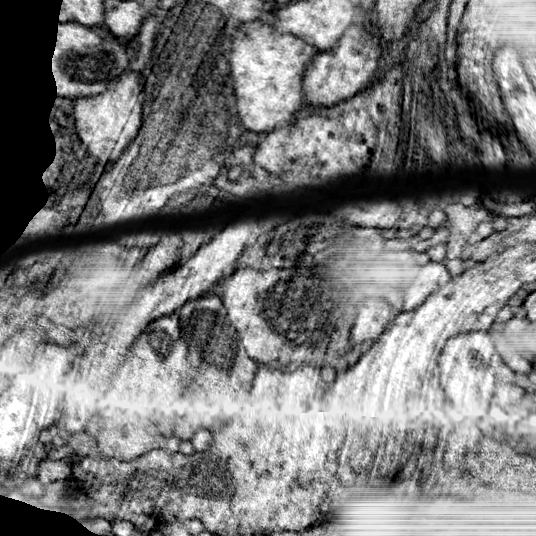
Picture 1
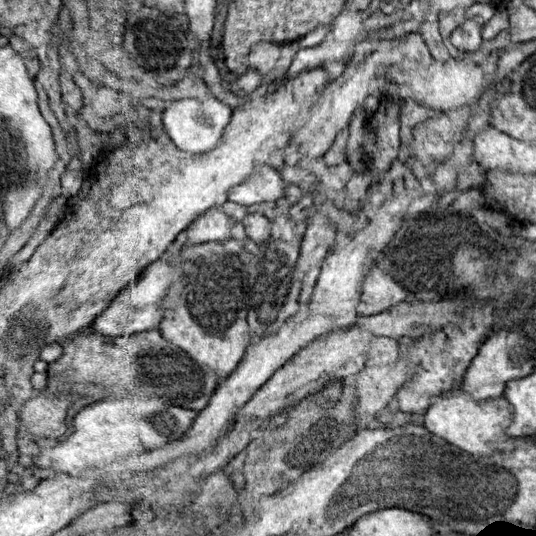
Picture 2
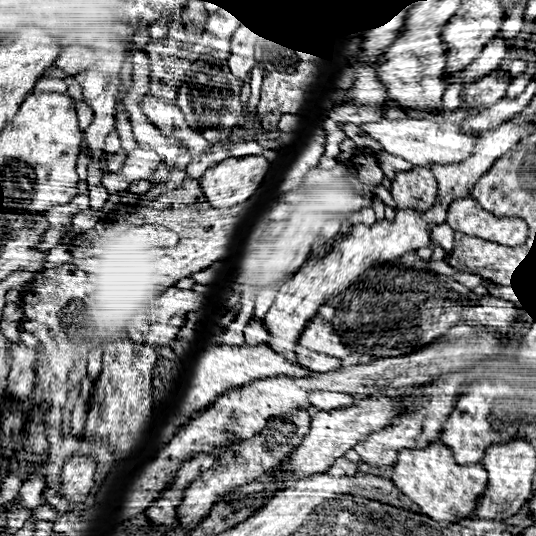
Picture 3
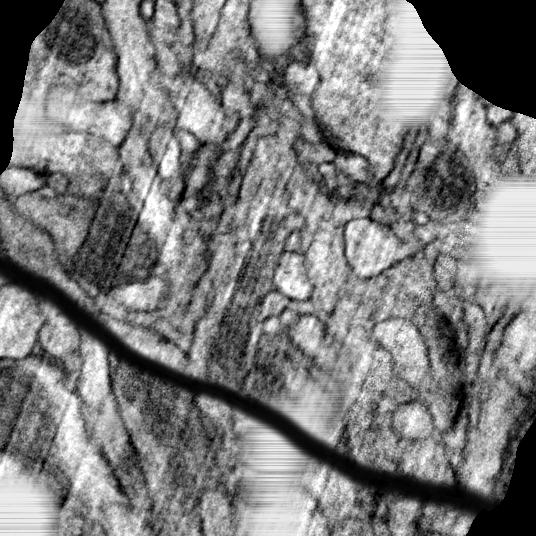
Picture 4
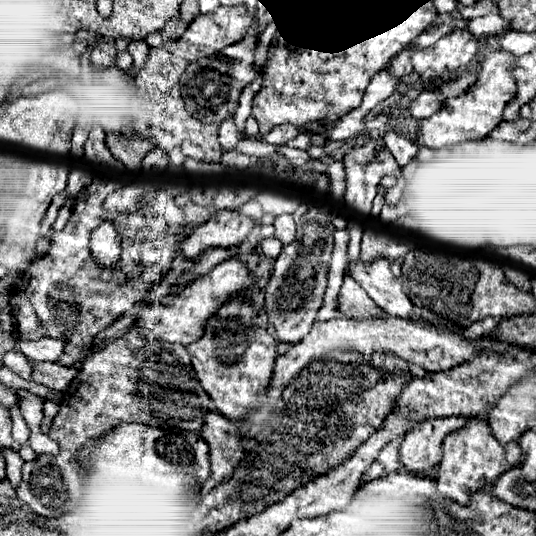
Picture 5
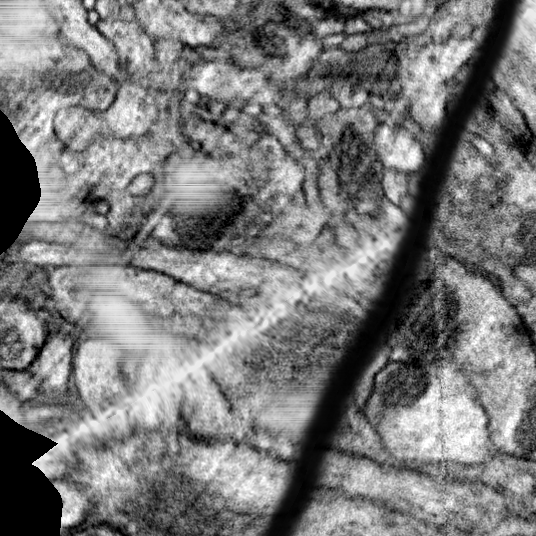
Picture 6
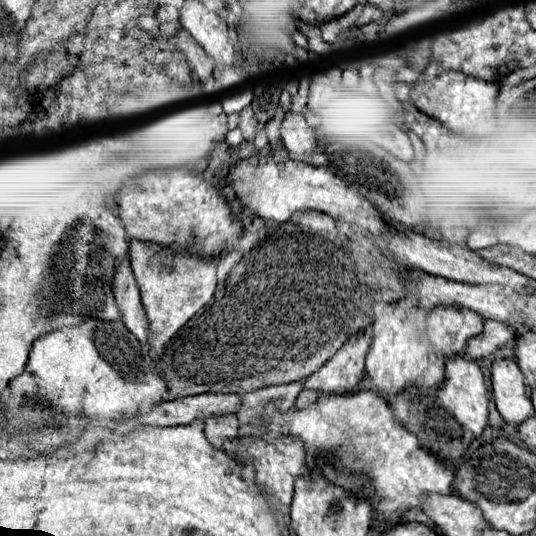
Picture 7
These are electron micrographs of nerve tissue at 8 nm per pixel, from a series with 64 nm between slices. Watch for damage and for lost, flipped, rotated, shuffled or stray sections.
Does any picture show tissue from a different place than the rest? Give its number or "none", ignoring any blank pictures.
none

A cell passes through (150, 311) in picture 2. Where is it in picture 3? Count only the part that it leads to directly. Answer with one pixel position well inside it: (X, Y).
(157, 320)

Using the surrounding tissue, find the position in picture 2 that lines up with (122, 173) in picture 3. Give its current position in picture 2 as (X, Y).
(87, 112)

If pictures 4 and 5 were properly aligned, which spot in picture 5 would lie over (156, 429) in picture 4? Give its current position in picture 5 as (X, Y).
(291, 459)

